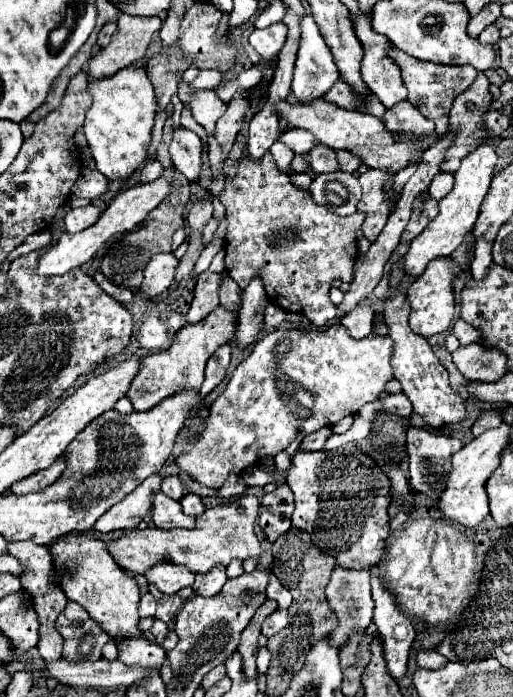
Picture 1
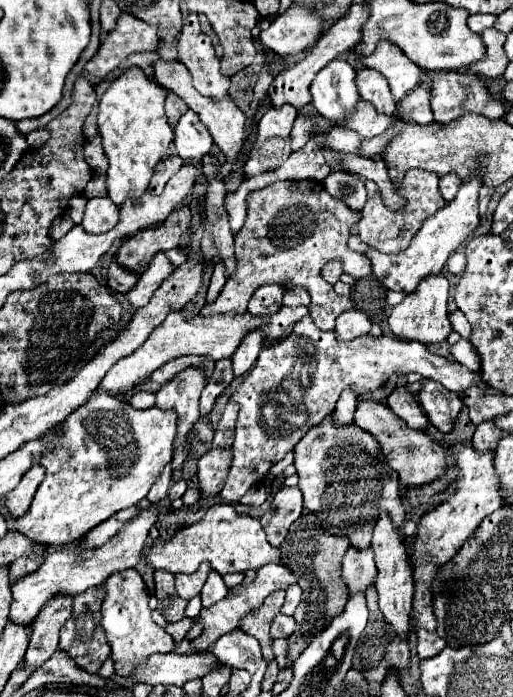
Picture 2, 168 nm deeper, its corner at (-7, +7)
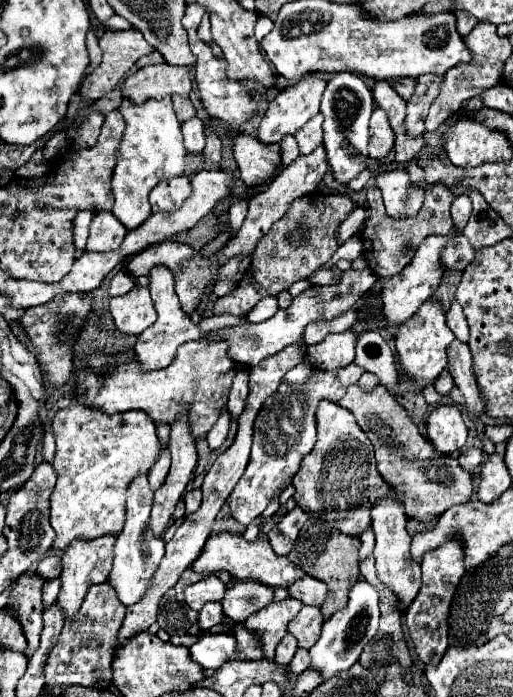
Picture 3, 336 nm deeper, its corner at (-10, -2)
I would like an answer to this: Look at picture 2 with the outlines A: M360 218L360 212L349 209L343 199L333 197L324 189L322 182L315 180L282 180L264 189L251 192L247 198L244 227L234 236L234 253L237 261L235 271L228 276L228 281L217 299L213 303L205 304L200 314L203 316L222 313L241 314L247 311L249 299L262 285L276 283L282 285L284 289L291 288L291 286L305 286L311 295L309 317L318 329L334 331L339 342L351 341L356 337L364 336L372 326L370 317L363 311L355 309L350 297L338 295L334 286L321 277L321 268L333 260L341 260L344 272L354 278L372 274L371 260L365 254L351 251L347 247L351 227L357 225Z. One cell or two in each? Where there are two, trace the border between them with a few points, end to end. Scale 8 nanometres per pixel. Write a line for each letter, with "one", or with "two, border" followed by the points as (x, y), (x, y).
A: two, border (353, 308), (345, 310), (335, 320), (334, 330)

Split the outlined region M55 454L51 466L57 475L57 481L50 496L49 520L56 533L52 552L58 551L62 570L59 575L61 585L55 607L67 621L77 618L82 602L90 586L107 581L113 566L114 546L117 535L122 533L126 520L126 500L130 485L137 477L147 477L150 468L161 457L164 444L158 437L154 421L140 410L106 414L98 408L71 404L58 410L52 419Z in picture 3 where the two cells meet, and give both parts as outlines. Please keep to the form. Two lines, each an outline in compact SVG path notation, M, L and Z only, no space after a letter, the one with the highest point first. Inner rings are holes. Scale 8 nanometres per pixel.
M71 404L58 410L51 424L56 438L51 466L57 475L49 510L56 533L52 552L62 553L74 539L92 541L105 534L120 535L130 485L137 477L147 477L164 449L154 421L140 410L106 414L98 408Z
M105 534L94 538L92 541L74 539L65 551L60 554L62 570L59 575L61 585L60 592L56 598L55 607L63 614L67 621L77 618L81 610L82 602L85 602L86 593L90 586L103 584L107 581L113 566L114 546L117 540L116 534Z

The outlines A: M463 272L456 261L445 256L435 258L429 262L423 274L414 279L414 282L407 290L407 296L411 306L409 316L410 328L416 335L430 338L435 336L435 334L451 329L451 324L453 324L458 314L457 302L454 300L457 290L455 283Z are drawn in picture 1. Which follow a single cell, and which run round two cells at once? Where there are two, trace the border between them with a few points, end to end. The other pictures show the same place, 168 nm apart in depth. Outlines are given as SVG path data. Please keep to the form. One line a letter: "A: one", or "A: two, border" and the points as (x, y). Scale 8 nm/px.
A: one

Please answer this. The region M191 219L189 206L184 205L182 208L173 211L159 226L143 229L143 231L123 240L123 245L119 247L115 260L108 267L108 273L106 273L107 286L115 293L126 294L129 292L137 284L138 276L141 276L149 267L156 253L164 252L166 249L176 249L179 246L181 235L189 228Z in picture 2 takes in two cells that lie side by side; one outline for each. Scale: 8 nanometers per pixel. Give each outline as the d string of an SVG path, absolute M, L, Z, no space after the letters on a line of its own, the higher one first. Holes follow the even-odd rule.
M182 206L173 211L159 226L143 229L123 240L114 261L141 276L156 253L179 246L181 235L189 228L191 219L189 206Z
M112 261L108 267L107 286L115 293L126 294L137 284L138 275L125 269L119 263Z

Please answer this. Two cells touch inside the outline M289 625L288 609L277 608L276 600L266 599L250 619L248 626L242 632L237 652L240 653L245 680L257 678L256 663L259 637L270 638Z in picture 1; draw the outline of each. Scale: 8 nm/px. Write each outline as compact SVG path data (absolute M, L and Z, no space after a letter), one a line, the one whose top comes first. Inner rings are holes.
M266 599L256 610L250 619L248 626L242 632L237 652L240 653L241 663L243 664L243 675L245 680L257 678L258 669L256 663L257 650L259 649L259 637L261 626L267 616L277 610L276 600Z
M277 608L270 616L267 616L261 626L261 635L270 638L277 632L281 632L284 627L289 625L288 609Z

